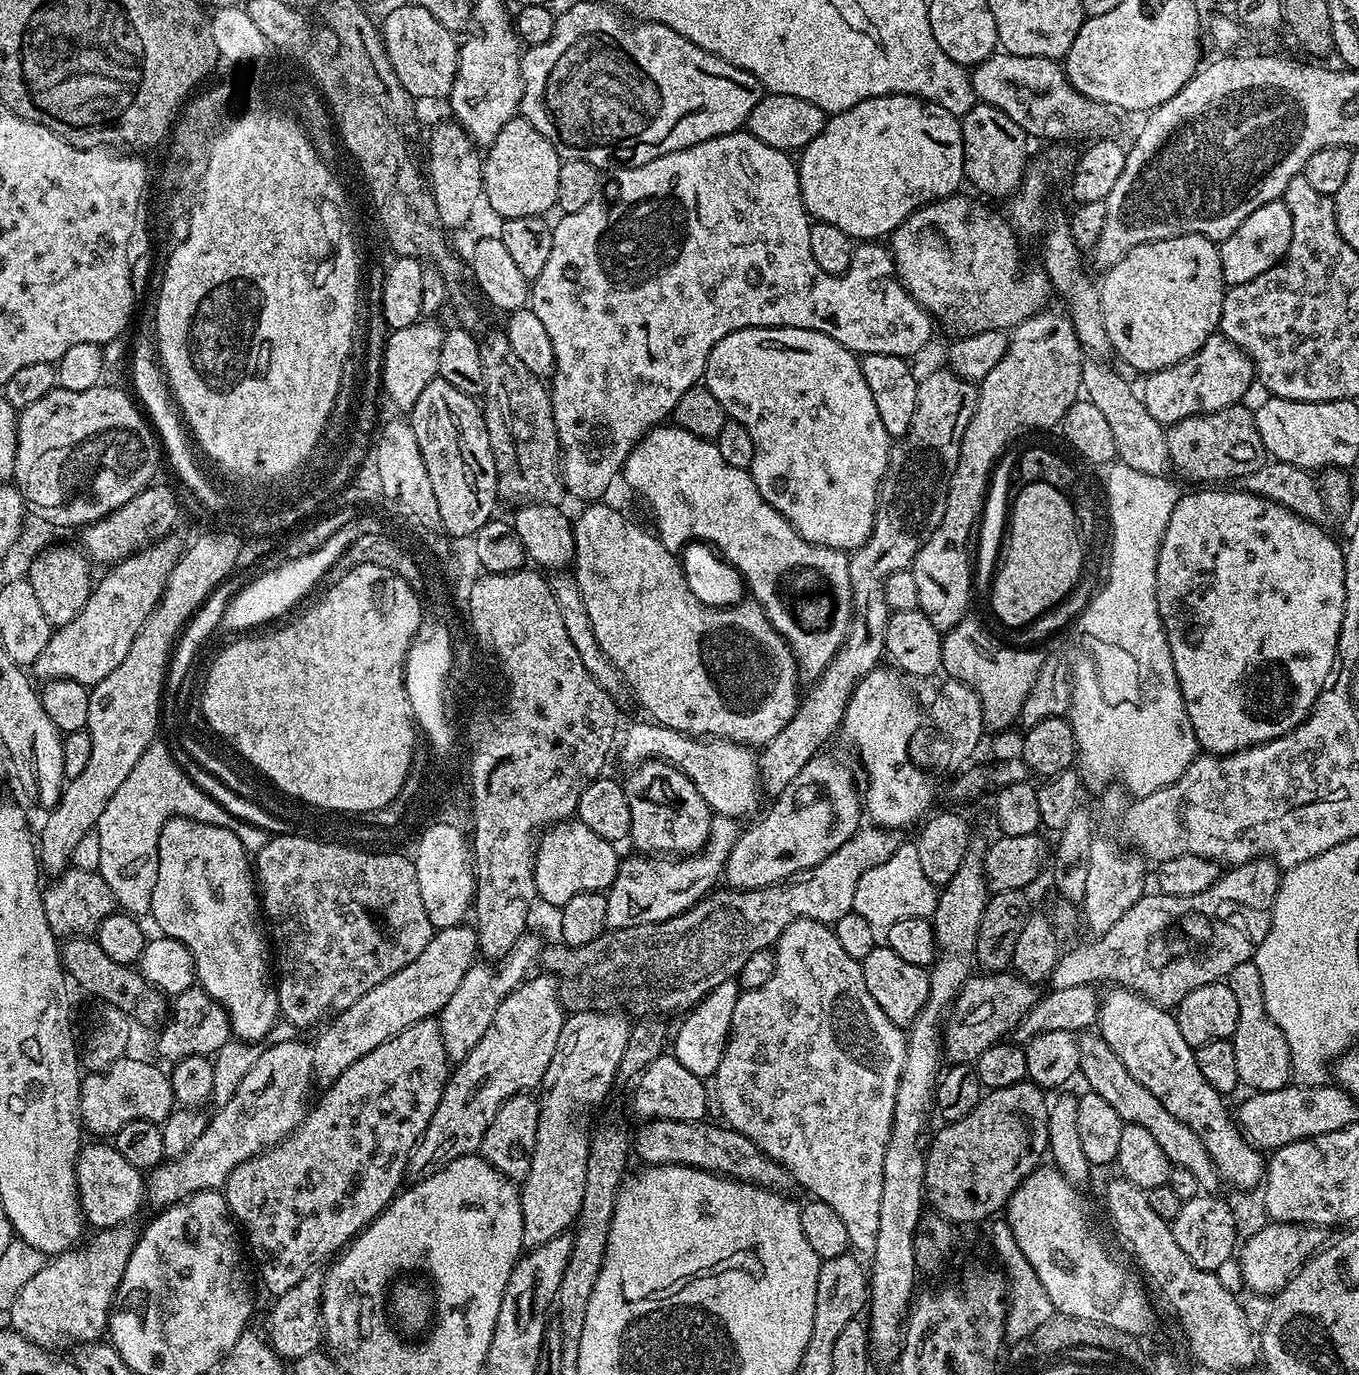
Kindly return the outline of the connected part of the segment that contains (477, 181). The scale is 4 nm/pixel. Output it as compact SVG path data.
M458 123L440 124L428 140L428 160L426 156L426 180L436 203L436 213L440 226L445 230L464 228L476 203L481 203L484 191L484 169L478 146L468 137L468 131Z

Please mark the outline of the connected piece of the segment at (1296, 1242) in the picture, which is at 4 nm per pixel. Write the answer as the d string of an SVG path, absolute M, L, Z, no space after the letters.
M1279 1222L1265 1223L1265 1228L1260 1228L1248 1241L1241 1243L1238 1248L1238 1260L1240 1256L1240 1276L1244 1279L1244 1284L1248 1287L1249 1293L1257 1296L1275 1297L1276 1293L1282 1291L1298 1274L1298 1270L1310 1259L1315 1256L1321 1248L1325 1247L1325 1229L1314 1224L1281 1224Z

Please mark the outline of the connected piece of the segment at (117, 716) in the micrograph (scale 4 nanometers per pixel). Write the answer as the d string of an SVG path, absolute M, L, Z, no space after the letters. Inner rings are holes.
M226 530L230 532L204 532L192 545L185 547L180 553L180 559L177 560L176 565L172 573L168 575L168 581L164 584L164 593L159 602L156 603L155 610L150 614L150 618L146 618L146 622L142 626L142 630L138 630L138 634L134 638L134 642L130 642L130 650L126 650L126 658L122 658L122 662L118 662L118 666L114 666L114 670L110 670L110 674L106 674L106 678L102 678L102 682L91 685L88 697L90 698L90 714L88 715L88 726L86 731L90 734L90 758L86 762L85 768L82 770L82 774L78 774L78 778L68 780L64 785L64 791L60 794L60 800L52 809L47 813L48 816L44 820L44 825L41 826L40 832L38 828L38 864L41 869L49 877L55 878L60 873L66 871L72 862L72 855L74 854L75 847L78 846L78 841L82 838L86 838L86 834L90 834L95 829L98 818L102 818L102 810L106 810L106 802L110 802L110 798L114 798L114 793L118 790L118 786L122 786L122 782L126 782L126 778L130 778L130 770L134 770L135 764L138 762L138 758L142 758L142 754L146 750L146 746L150 746L152 741L157 739L158 732L156 727L160 728L161 721L161 700L164 694L165 680L168 676L169 660L172 657L173 649L176 647L177 640L181 636L181 632L187 626L188 620L195 614L195 612L206 602L209 594L221 583L220 576L223 576L228 568L234 572L237 570L240 560L240 540L235 531Z

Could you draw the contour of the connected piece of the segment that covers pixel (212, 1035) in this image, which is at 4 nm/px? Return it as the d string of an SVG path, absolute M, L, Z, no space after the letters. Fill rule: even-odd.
M193 986L171 997L168 1018L159 1032L155 1037L155 1055L160 1060L162 1058L167 1062L175 1062L188 1056L212 1058L222 1045L229 1043L232 1024L228 1021L228 1011L217 1000L210 998L204 988Z

